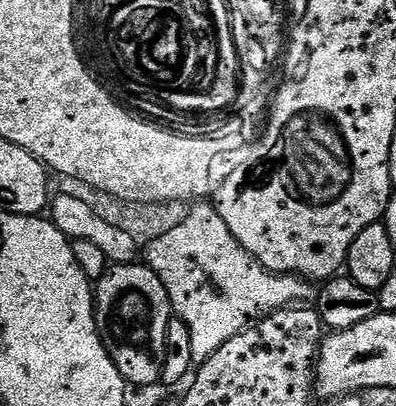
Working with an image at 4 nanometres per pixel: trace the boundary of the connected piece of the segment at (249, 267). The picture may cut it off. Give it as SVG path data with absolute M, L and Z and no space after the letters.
M205 200L190 205L187 220L148 243L147 250L147 264L163 280L174 315L190 329L193 361L197 364L215 356L231 336L239 336L268 314L312 303L319 293L312 281L296 274L273 274L263 268L231 236L231 228L223 224L216 205Z

